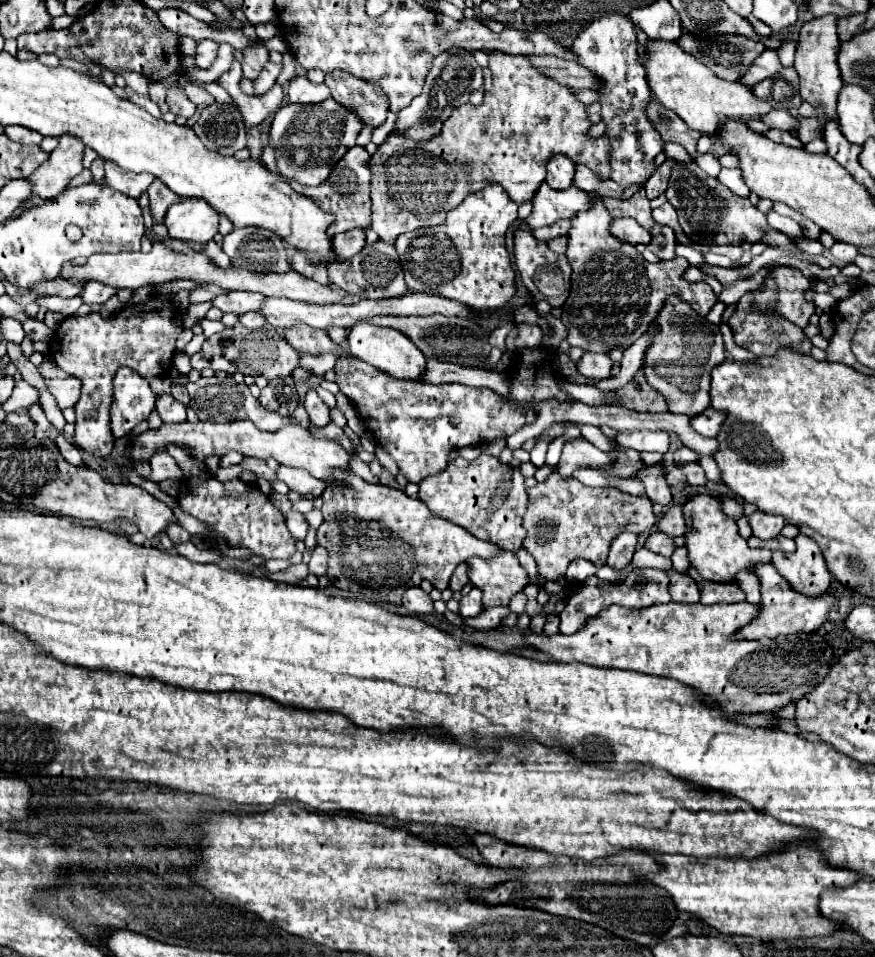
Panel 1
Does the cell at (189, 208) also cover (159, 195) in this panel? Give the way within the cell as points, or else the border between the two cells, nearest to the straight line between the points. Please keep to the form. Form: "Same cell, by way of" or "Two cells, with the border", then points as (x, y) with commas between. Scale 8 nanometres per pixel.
Two cells, with the border (163, 222), (165, 214), (168, 212), (168, 209), (172, 205), (175, 205), (176, 203), (181, 203), (183, 201), (183, 198)

